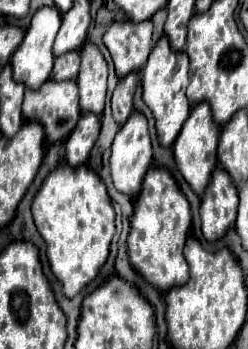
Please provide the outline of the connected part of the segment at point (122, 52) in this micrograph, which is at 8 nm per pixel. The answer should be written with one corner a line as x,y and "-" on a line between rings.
152,20
114,22
104,34
104,44
110,50
118,78
140,70
152,48

